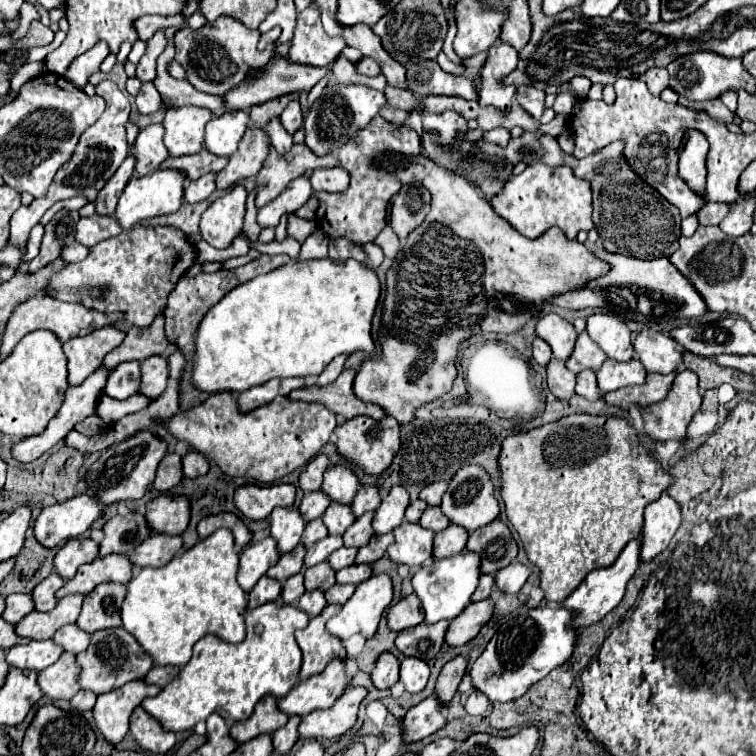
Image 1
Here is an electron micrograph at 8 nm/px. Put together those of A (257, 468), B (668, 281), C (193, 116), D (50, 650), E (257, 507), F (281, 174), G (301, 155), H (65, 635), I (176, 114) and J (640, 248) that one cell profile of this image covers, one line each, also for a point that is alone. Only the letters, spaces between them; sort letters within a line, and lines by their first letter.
A
B
C I
D
E
F G
H
J

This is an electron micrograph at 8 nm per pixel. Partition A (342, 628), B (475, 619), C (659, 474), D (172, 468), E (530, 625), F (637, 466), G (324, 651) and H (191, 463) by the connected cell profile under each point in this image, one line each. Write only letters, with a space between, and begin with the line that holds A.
A
B
C F
D
E
G
H

